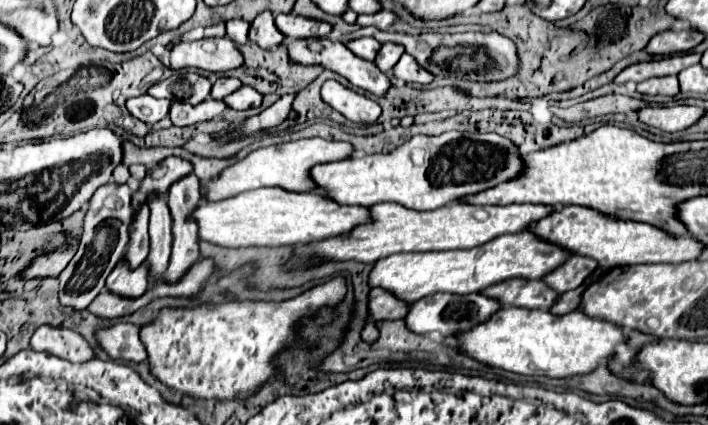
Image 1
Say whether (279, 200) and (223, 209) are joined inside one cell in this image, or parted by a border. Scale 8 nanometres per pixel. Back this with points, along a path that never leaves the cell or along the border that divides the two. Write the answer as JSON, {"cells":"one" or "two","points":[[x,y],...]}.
{"cells":"one","points":[[251,208]]}

